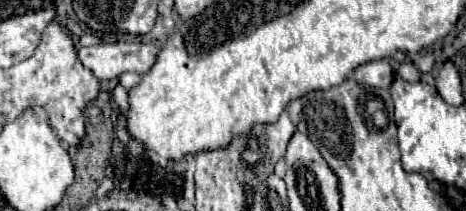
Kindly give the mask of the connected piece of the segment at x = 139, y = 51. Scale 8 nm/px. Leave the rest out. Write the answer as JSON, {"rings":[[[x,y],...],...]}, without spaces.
{"rings":[[[151,39],[147,43],[101,43],[93,47],[81,47],[79,59],[81,63],[95,73],[101,81],[117,79],[121,73],[131,71],[145,75],[159,55],[159,41]]]}

